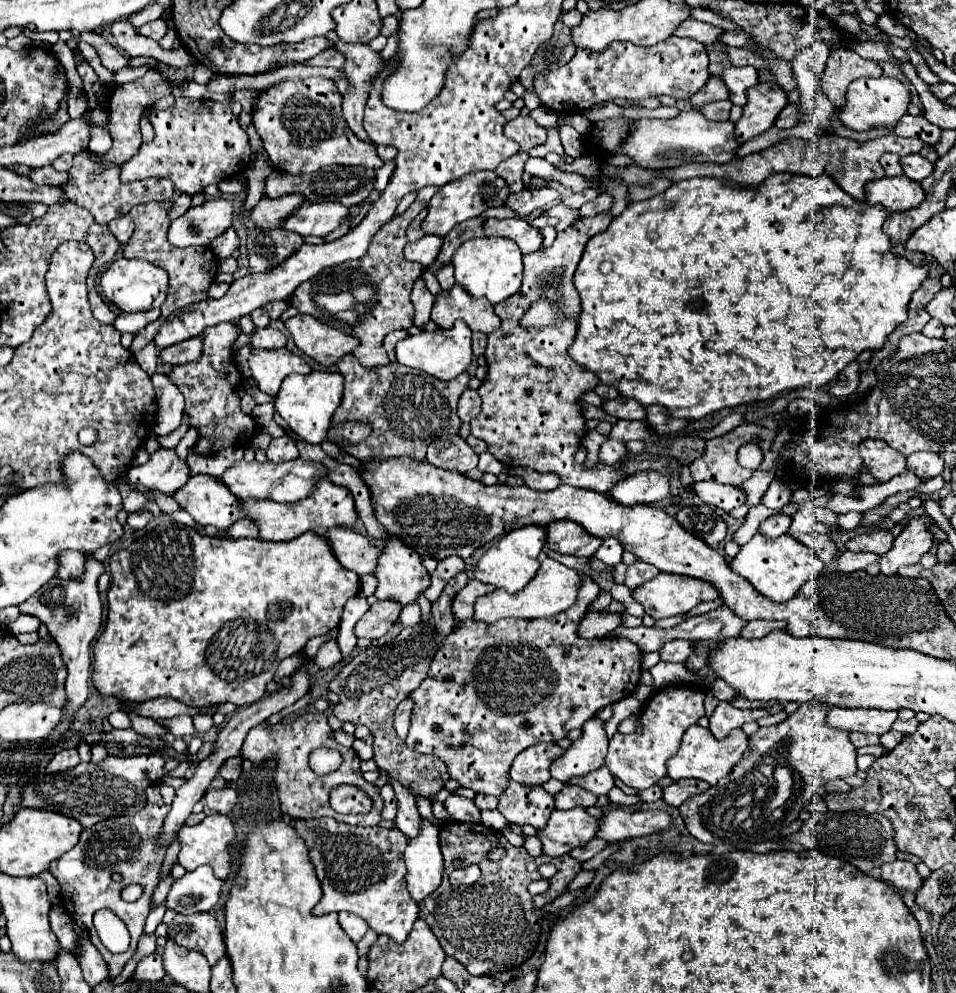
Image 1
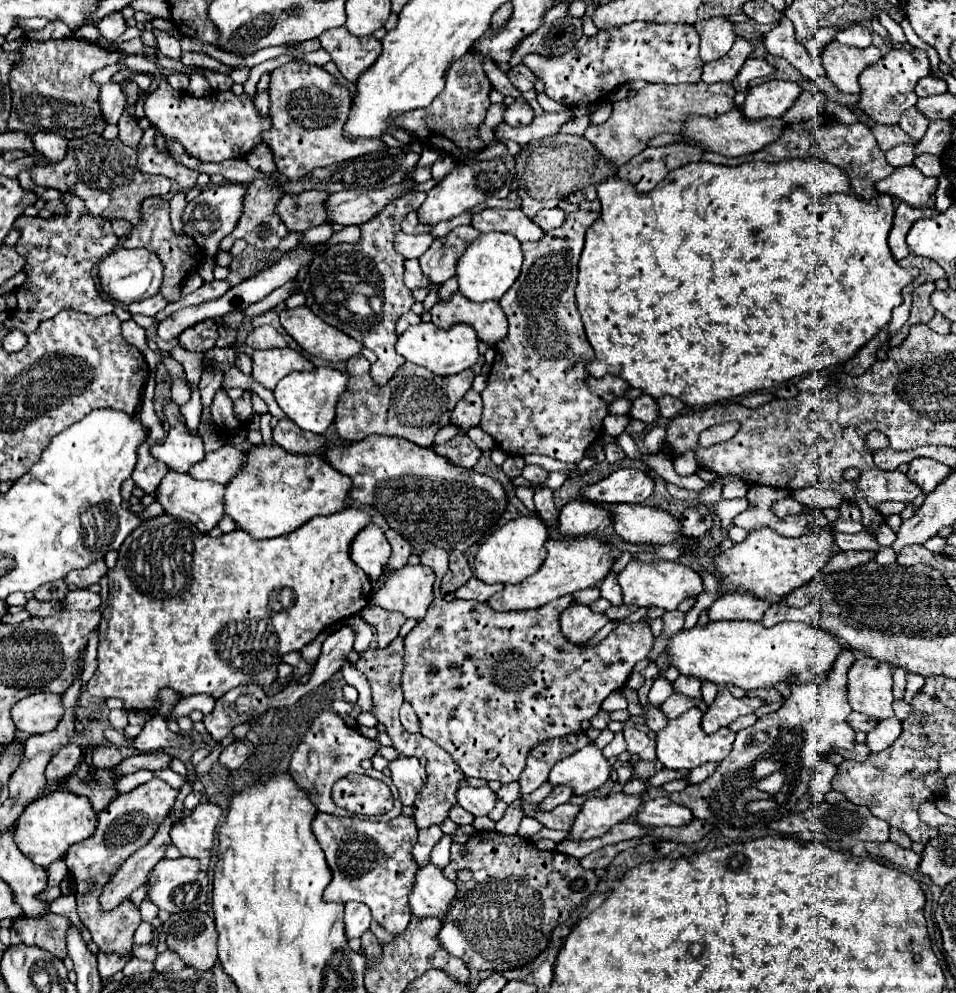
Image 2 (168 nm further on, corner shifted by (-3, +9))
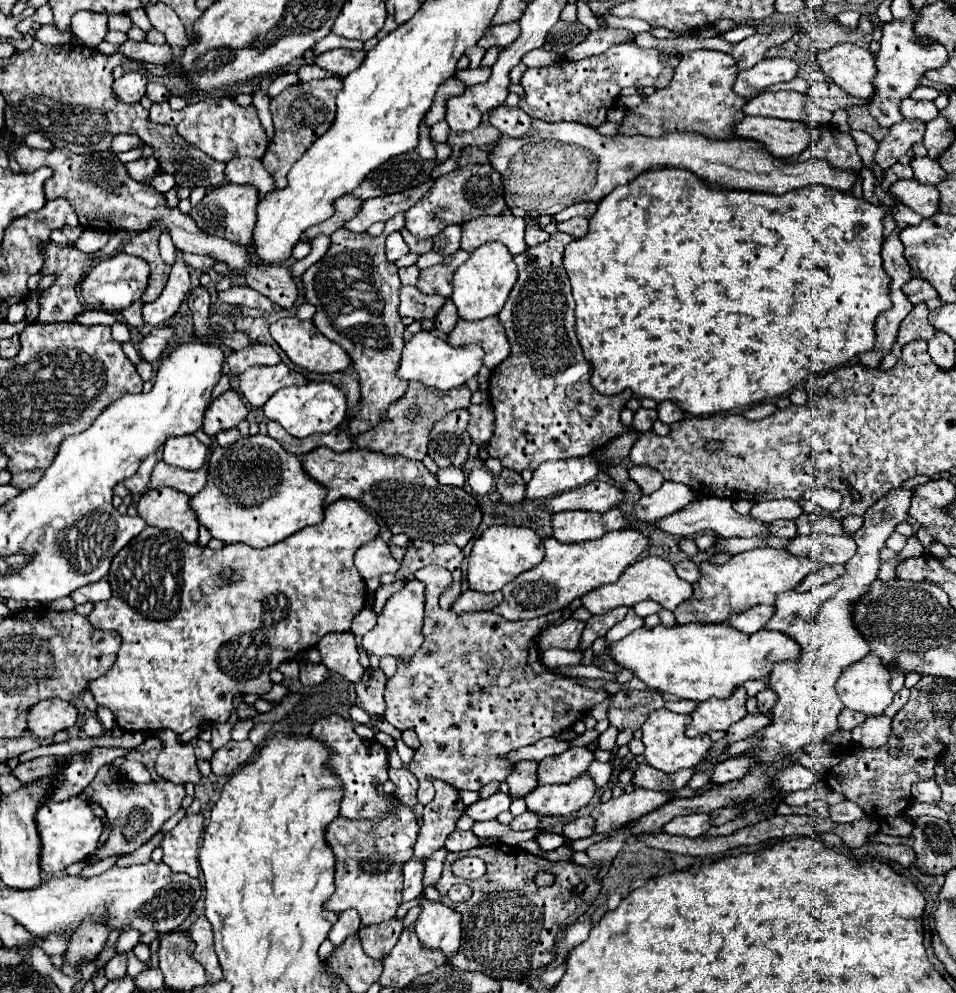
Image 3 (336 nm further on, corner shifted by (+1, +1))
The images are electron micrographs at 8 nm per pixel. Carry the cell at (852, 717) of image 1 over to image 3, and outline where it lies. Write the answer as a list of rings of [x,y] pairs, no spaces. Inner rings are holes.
[[[873,654],[845,668],[835,688],[839,700],[849,710],[863,712],[865,716],[881,716],[895,696],[889,688],[887,668]]]

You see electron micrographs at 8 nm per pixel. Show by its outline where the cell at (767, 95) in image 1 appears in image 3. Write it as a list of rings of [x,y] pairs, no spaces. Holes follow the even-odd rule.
[[[765,92],[759,94],[743,106],[747,116],[769,116],[781,120],[801,120],[803,106],[807,102],[805,94],[799,92]]]

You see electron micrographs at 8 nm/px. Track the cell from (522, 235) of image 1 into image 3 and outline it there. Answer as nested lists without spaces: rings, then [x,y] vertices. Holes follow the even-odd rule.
[[[499,214],[499,216],[483,216],[463,224],[463,238],[461,248],[473,252],[485,242],[503,242],[513,256],[527,252],[525,242],[525,220],[513,214]]]

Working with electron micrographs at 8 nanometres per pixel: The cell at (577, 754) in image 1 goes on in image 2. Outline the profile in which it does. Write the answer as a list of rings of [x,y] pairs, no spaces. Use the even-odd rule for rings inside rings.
[[[595,744],[581,748],[575,756],[561,760],[555,764],[549,776],[549,784],[555,786],[569,786],[575,796],[585,796],[609,780],[611,766],[601,750]]]

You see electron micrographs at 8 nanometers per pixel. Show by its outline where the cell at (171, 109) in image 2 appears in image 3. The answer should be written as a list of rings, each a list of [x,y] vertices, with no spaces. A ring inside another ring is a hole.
[[[203,98],[183,110],[173,110],[169,102],[153,102],[149,110],[149,120],[155,124],[173,126],[179,136],[187,140],[187,144],[199,148],[217,162],[227,162],[241,156],[261,158],[269,146],[269,138],[257,116],[257,108],[253,104],[239,106],[231,98]]]

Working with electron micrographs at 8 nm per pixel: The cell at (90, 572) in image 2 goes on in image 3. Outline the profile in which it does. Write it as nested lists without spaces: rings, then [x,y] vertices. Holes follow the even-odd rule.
[[[103,578],[95,584],[89,584],[87,588],[79,588],[71,594],[71,600],[75,604],[85,604],[85,602],[101,602],[101,600],[107,600],[111,596],[111,588],[109,588],[109,582]]]

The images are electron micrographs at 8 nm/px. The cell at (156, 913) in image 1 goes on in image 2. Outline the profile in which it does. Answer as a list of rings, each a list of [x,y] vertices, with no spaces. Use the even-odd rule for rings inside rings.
[[[141,922],[135,936],[133,936],[133,946],[139,946],[139,944],[145,944],[145,942],[151,942],[153,938],[153,928],[149,922]]]

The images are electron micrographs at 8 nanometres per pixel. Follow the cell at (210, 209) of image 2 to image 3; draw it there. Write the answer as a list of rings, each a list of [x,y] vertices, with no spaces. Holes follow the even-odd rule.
[[[223,184],[211,192],[205,194],[205,198],[191,208],[189,216],[195,220],[199,228],[203,228],[207,234],[225,238],[239,244],[249,244],[255,228],[255,214],[257,208],[257,190],[253,186],[239,186],[239,184]]]

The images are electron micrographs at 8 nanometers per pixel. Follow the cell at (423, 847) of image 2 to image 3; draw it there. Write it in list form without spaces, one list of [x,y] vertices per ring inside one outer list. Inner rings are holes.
[[[411,858],[407,864],[403,864],[403,876],[405,876],[403,902],[415,900],[423,892],[423,874],[425,874],[425,860]]]

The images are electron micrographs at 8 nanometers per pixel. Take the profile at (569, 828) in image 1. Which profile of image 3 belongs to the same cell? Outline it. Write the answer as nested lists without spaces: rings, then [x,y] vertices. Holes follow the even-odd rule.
[[[635,788],[631,794],[625,792],[619,798],[611,798],[609,802],[599,804],[591,812],[591,816],[595,816],[597,822],[597,834],[609,834],[611,830],[619,830],[627,822],[637,820],[639,816],[655,810],[667,800],[667,792],[653,792],[645,788]]]

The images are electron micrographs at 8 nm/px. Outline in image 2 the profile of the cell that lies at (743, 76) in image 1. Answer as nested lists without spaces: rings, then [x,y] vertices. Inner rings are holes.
[[[749,58],[747,64],[743,64],[741,72],[737,74],[737,78],[733,80],[733,86],[737,92],[747,90],[747,86],[757,80],[757,78],[767,78],[775,72],[775,68],[765,60],[765,58]]]

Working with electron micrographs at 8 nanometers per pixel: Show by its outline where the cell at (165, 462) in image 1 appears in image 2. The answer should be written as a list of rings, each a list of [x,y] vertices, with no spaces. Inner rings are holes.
[[[185,424],[179,428],[173,428],[167,432],[165,444],[153,446],[151,454],[165,462],[171,470],[185,474],[187,468],[199,460],[203,460],[203,440],[195,430],[189,430]]]

